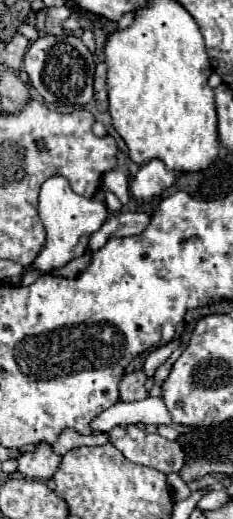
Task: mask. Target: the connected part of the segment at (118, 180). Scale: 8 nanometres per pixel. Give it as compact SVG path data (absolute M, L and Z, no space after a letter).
M121 170L107 172L103 178L103 188L111 190L121 200L121 204L129 202L129 180Z

